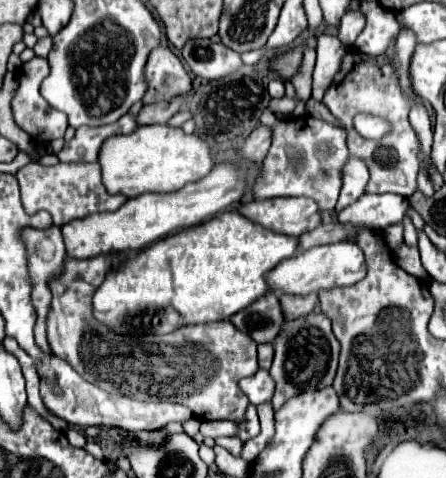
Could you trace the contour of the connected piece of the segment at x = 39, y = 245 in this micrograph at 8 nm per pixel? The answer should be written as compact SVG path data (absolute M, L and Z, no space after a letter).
M51 226L51 230L23 230L23 238L27 238L31 278L35 278L35 292L31 292L31 300L35 302L39 316L35 324L35 340L43 352L51 352L45 336L45 316L51 304L47 280L49 276L59 274L65 256L65 244L59 226Z

